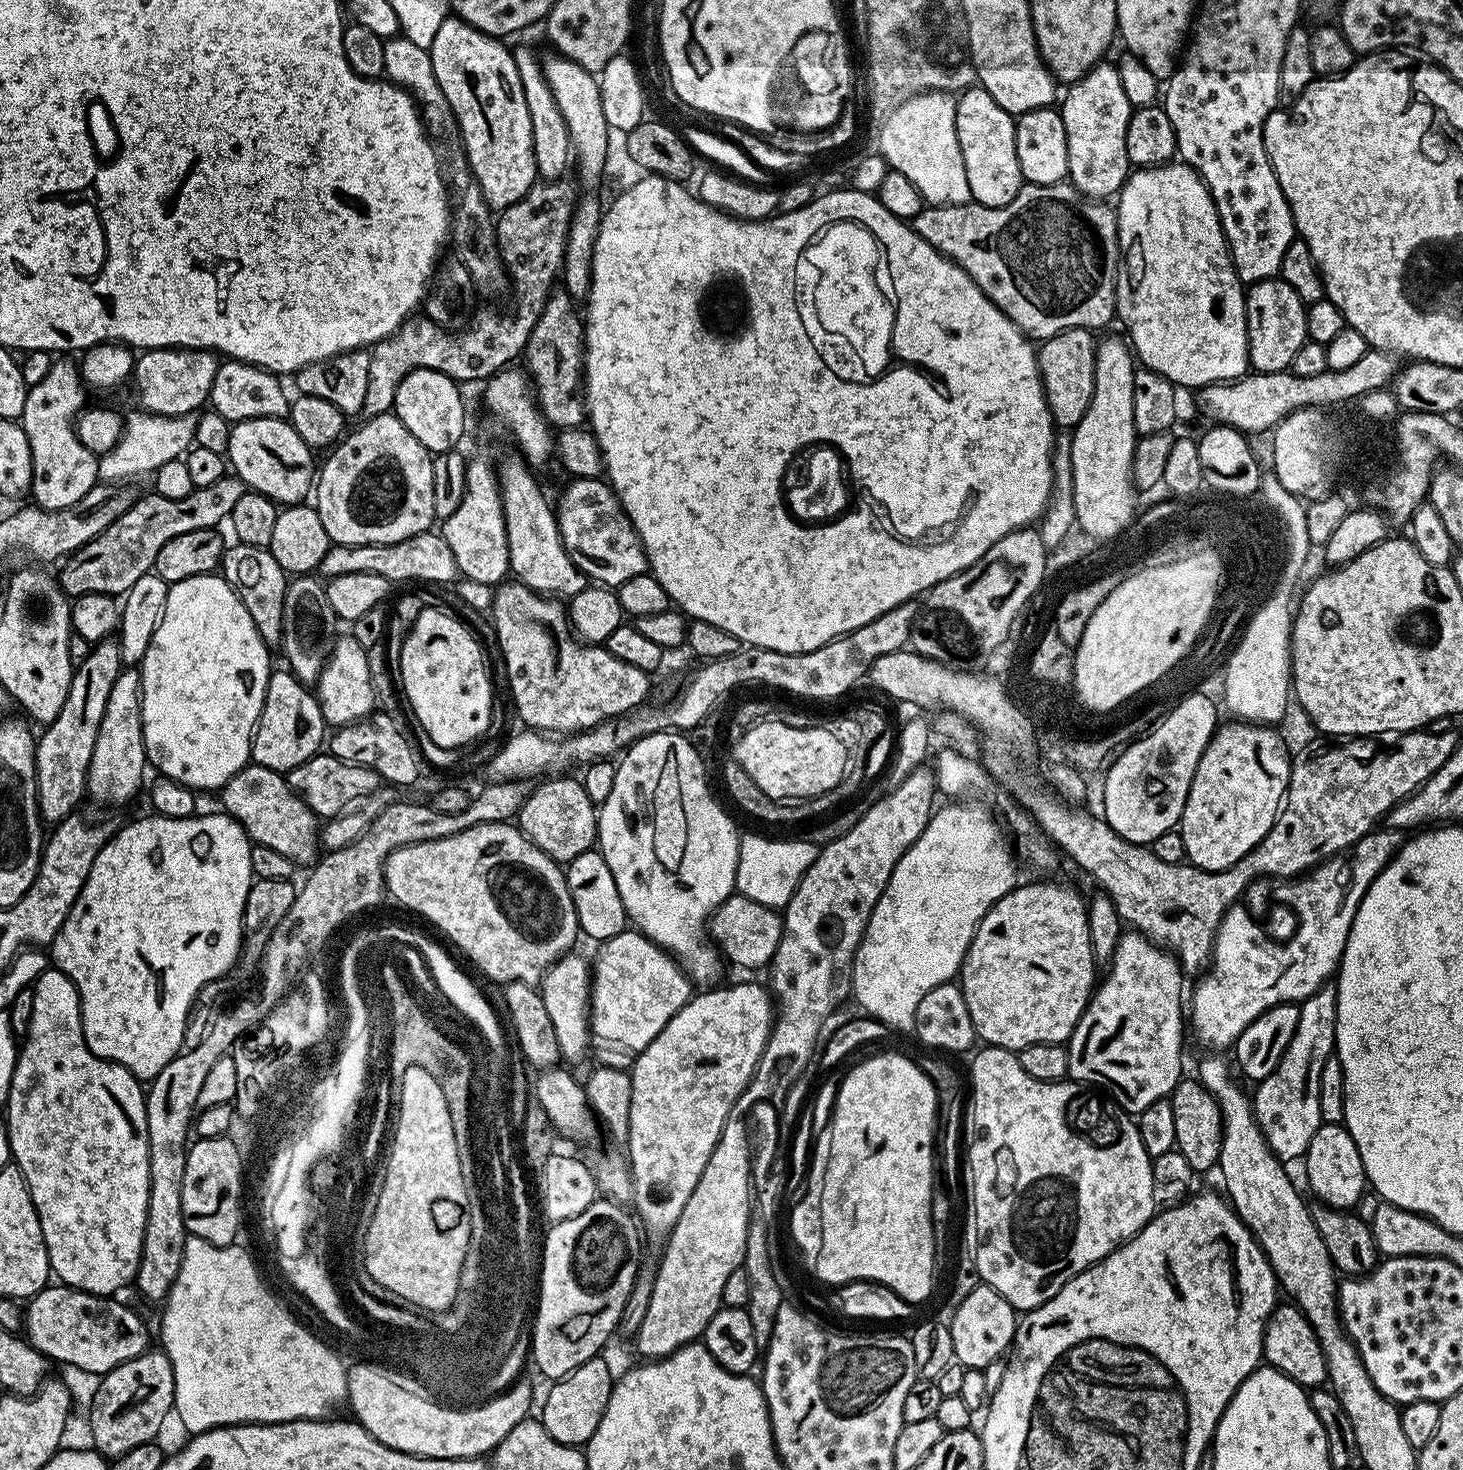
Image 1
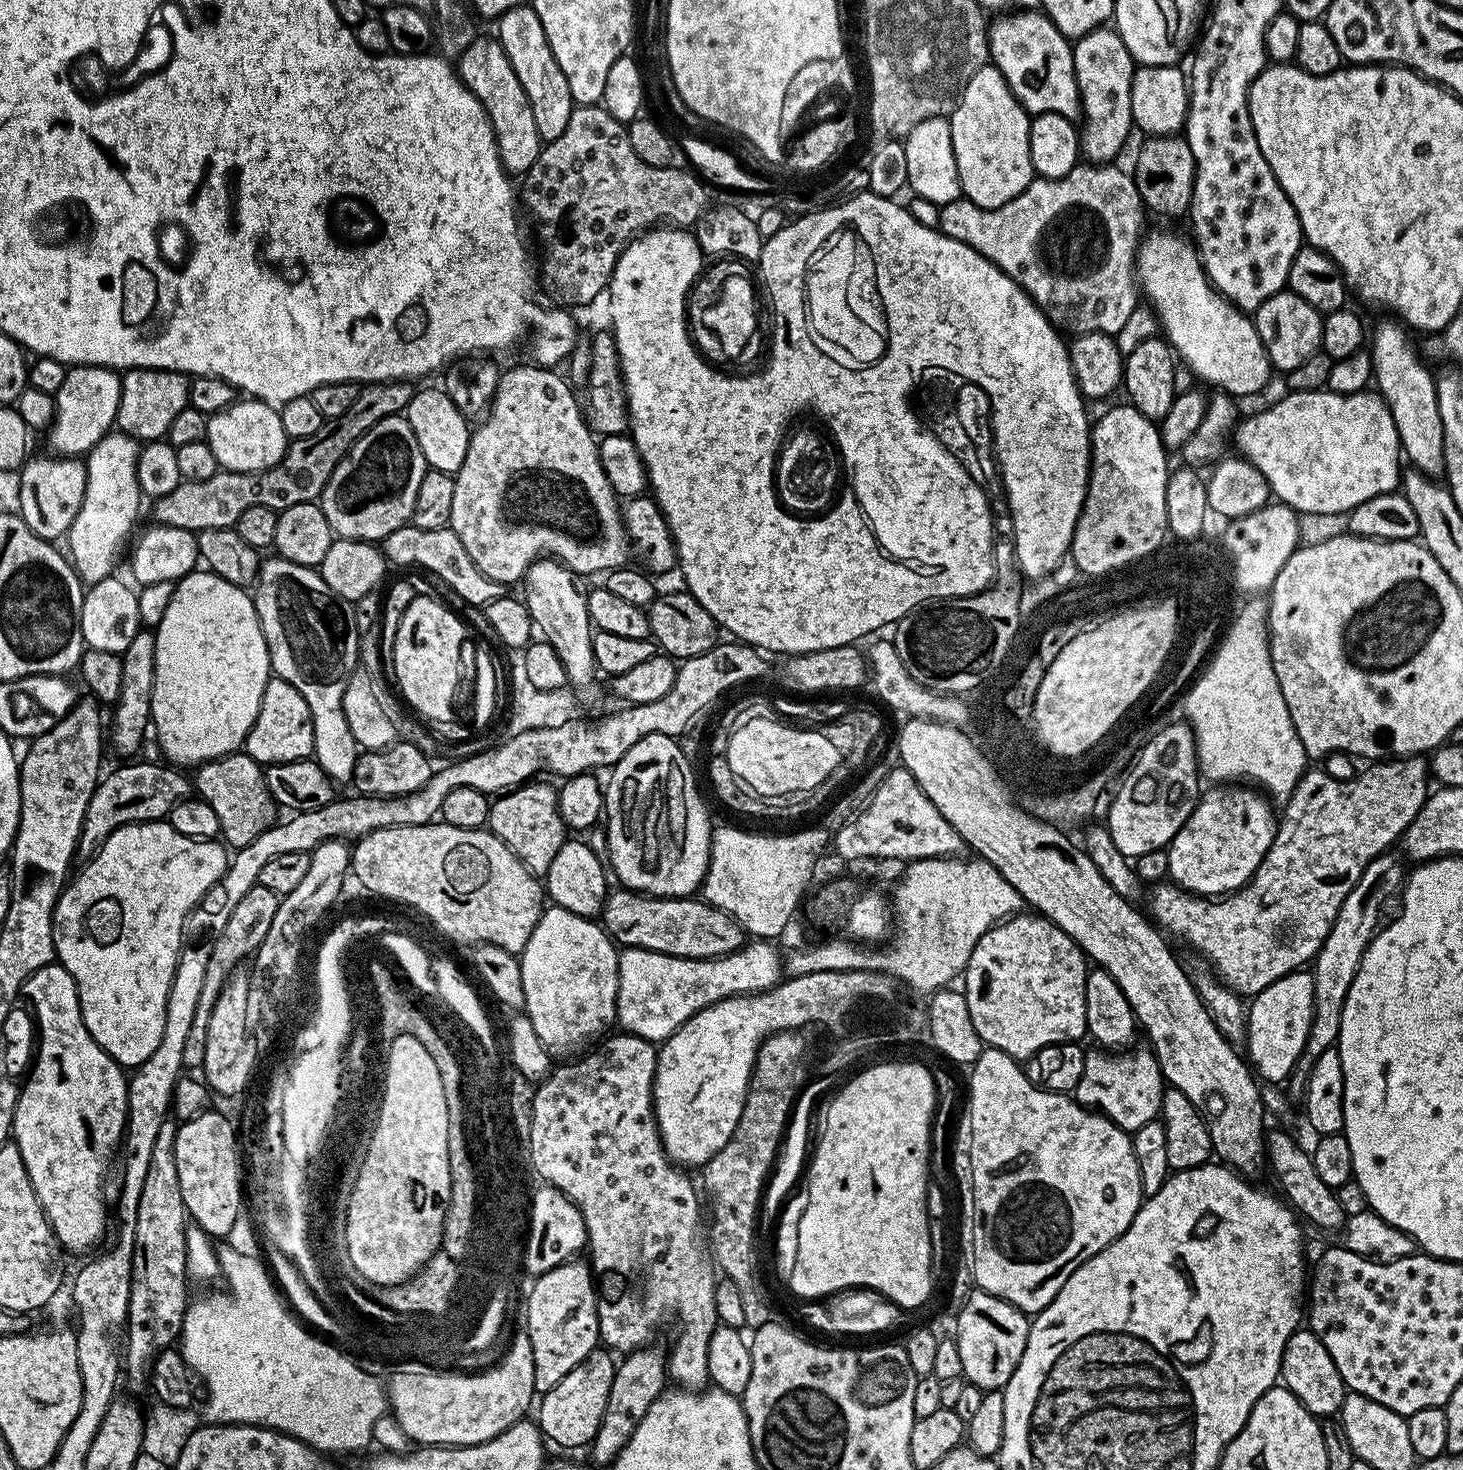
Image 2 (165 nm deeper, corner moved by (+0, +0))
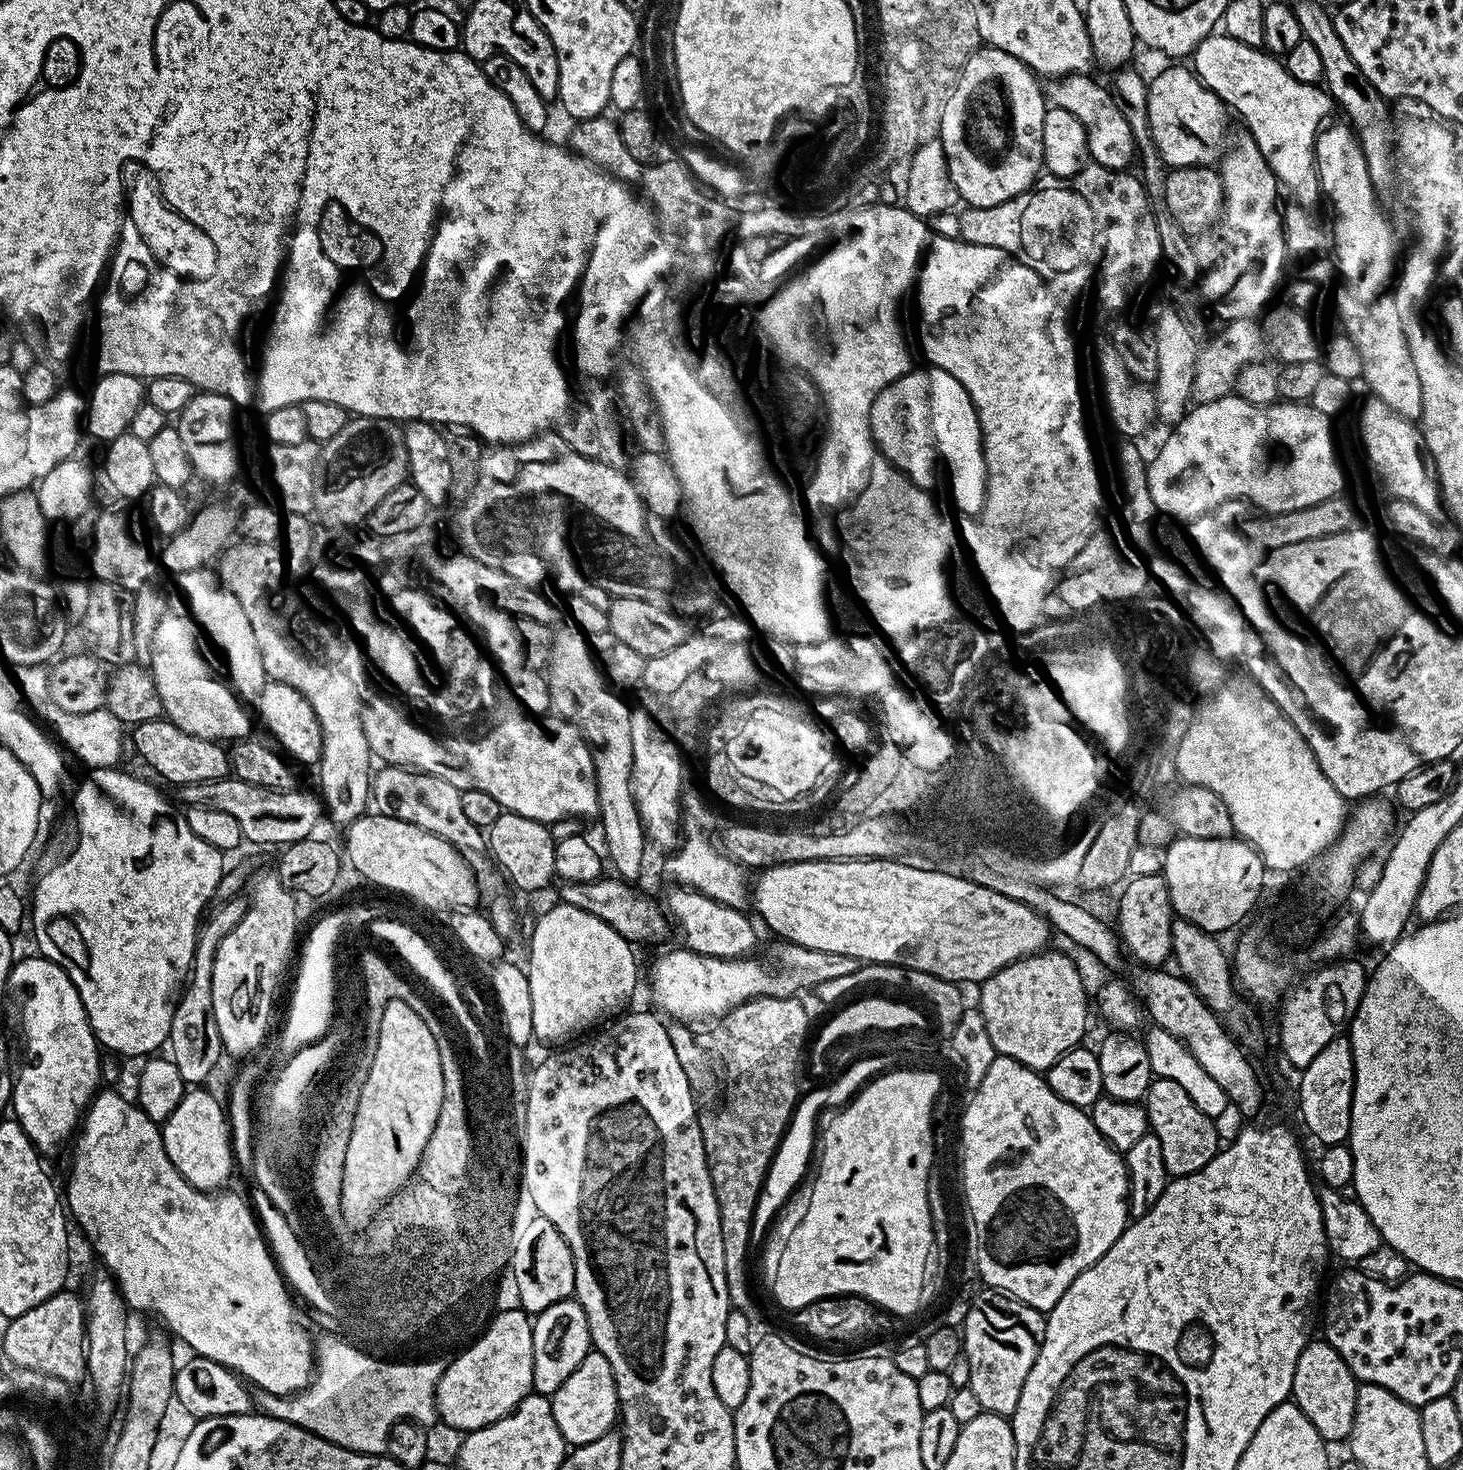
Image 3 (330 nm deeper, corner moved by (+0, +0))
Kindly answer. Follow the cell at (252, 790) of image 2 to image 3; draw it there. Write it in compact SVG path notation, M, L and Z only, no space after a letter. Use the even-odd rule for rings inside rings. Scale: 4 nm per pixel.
M167 718L135 725L130 732L130 744L162 779L169 780L173 786L214 782L225 779L230 772L230 752L223 743L186 734L186 730Z

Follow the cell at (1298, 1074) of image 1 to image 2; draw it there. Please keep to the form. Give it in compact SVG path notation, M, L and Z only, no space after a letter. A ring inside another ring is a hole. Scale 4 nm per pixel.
M1381 854L1366 866L1362 878L1356 883L1354 890L1350 890L1346 902L1342 902L1338 918L1332 923L1330 934L1320 947L1320 953L1316 955L1314 967L1311 969L1314 978L1312 1025L1304 1053L1300 1055L1296 1070L1290 1077L1290 1084L1293 1084L1296 1090L1303 1089L1307 1084L1308 1075L1316 1059L1339 1041L1342 1006L1346 1006L1346 994L1350 994L1350 982L1354 982L1354 974L1358 974L1358 966L1362 962L1368 943L1376 937L1376 933L1401 903L1406 868L1400 865L1398 857L1392 855Z

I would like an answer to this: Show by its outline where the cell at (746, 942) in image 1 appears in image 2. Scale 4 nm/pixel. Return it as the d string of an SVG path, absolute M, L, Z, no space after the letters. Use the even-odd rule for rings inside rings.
M631 890L609 891L602 924L617 945L645 948L691 960L713 960L744 947L746 933L730 914L687 896L645 896Z

